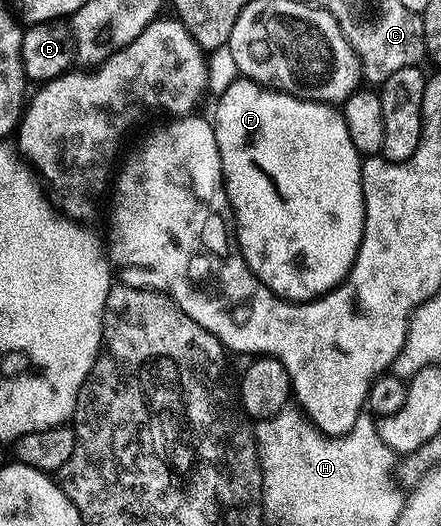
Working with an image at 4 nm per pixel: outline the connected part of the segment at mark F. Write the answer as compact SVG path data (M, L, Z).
M245 78L234 80L232 86L228 86L228 90L221 92L217 100L218 105L214 108L212 123L216 134L216 146L220 150L222 183L226 190L226 196L230 200L234 235L238 237L238 246L242 250L244 262L248 262L252 274L256 278L260 278L260 282L264 282L264 286L268 286L268 290L272 290L284 300L305 302L316 300L325 292L331 292L350 273L362 241L362 231L366 221L366 203L362 193L363 157L356 150L356 146L352 146L352 138L348 138L348 126L344 126L341 111L333 103L301 100L298 96L290 96L286 92L276 92L272 88L265 88L263 84L257 84L256 81Z

